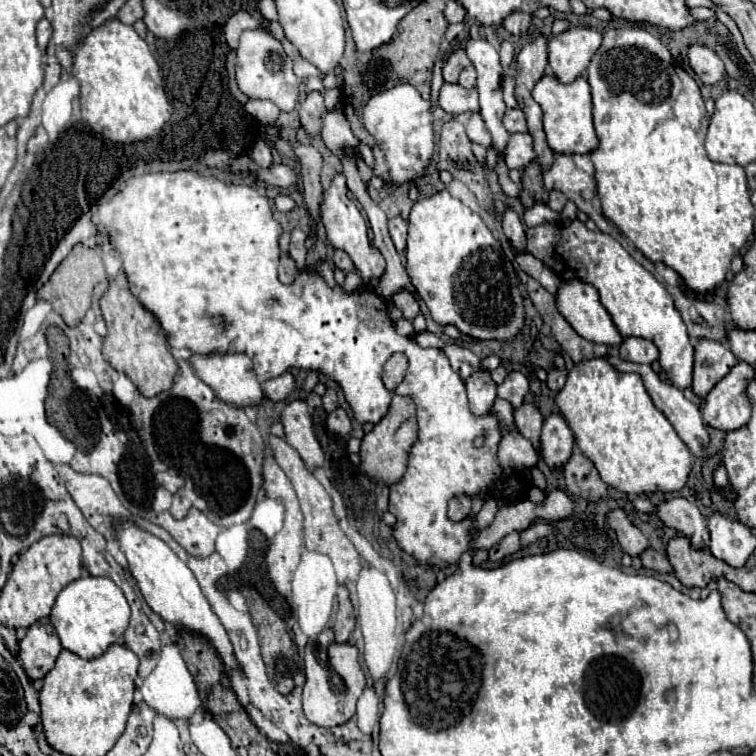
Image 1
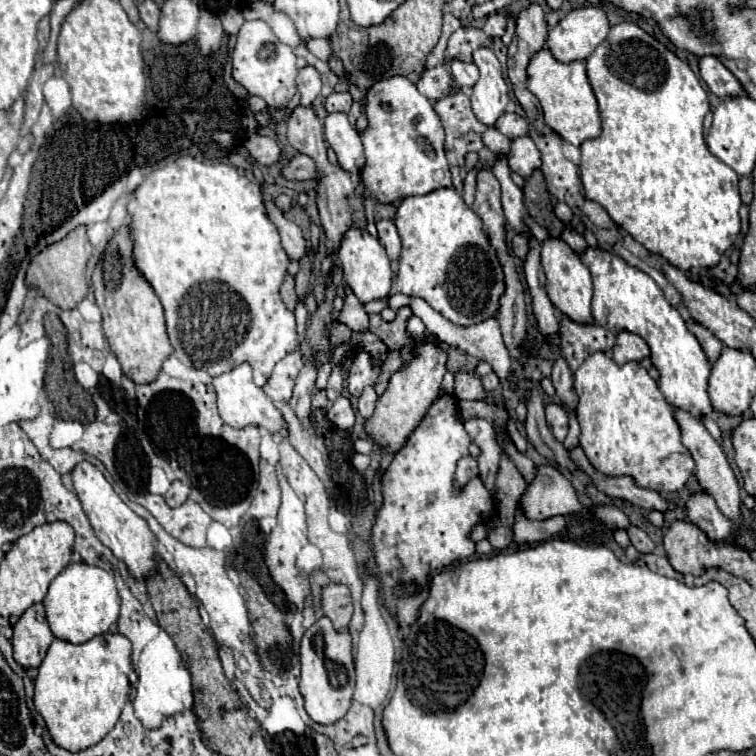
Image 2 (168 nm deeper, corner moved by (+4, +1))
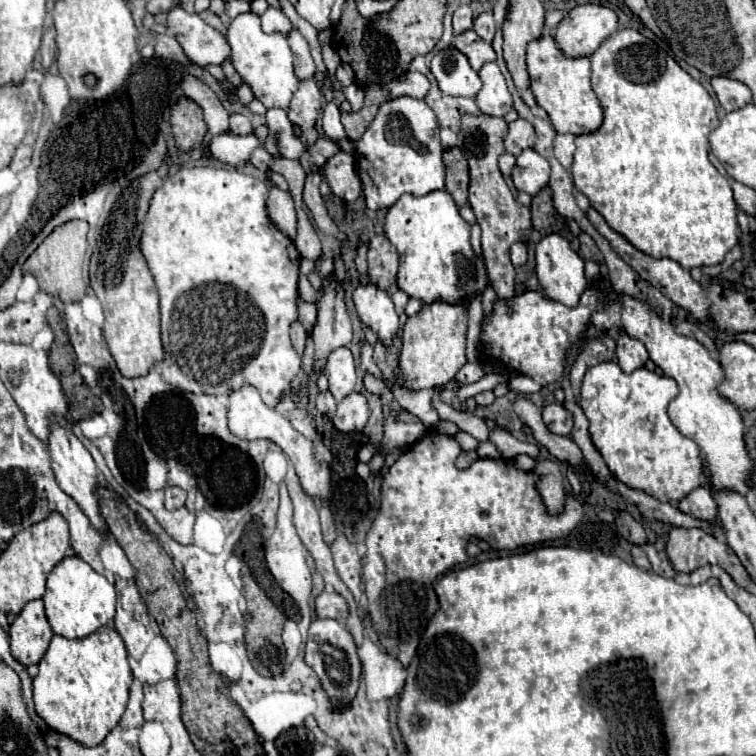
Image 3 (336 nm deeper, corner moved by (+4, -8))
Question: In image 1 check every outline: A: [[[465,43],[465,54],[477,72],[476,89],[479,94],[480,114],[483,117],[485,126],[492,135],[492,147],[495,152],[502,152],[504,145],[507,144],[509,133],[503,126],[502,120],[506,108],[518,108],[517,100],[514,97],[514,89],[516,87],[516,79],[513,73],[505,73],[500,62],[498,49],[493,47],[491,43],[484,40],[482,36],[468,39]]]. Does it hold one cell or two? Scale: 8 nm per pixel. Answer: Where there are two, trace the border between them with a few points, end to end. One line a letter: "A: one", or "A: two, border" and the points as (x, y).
A: two, border (505, 73), (502, 76), (500, 89), (506, 107)

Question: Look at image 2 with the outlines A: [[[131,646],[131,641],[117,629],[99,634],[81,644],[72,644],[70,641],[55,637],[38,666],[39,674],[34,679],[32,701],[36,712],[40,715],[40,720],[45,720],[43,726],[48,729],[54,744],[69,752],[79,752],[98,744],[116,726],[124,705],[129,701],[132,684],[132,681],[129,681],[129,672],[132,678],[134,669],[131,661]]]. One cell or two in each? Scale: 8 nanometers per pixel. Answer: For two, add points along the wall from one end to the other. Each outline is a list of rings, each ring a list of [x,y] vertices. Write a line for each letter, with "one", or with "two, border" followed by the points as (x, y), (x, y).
A: one

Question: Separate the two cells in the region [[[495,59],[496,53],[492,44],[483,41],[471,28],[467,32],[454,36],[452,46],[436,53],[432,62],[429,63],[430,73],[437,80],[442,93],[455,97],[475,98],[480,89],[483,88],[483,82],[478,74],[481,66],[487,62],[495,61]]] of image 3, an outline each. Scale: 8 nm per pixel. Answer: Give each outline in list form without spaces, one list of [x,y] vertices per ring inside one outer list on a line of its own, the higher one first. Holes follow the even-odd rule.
[[[473,28],[454,36],[452,46],[467,57],[469,64],[473,70],[477,72],[481,70],[482,65],[495,61],[496,59],[496,53],[492,44],[483,41],[483,39],[475,33]]]
[[[454,46],[440,50],[429,63],[430,73],[442,93],[455,97],[475,98],[483,82],[469,60]]]

